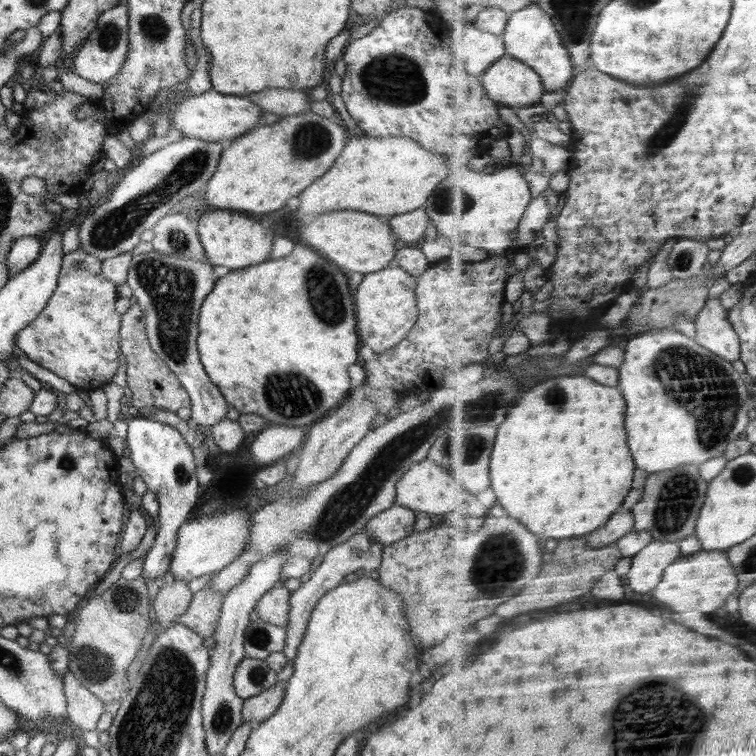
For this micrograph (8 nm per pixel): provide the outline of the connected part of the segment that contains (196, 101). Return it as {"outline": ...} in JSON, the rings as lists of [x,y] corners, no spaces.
{"outline":[[[210,89],[208,92],[192,96],[182,102],[172,101],[171,115],[175,126],[186,138],[199,138],[206,142],[229,143],[258,126],[263,110],[247,96],[228,95]]]}

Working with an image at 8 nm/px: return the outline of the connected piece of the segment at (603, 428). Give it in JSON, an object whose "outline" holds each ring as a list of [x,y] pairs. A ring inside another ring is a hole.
{"outline":[[[587,374],[540,383],[500,428],[492,460],[492,480],[500,502],[534,534],[550,539],[584,538],[604,527],[634,488],[636,460],[628,446],[626,410],[628,402],[620,388],[604,386]]]}

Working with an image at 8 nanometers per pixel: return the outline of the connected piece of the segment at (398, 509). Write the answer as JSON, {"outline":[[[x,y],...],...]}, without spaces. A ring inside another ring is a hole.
{"outline":[[[392,505],[368,521],[365,530],[383,546],[394,544],[415,531],[416,513],[405,506]]]}

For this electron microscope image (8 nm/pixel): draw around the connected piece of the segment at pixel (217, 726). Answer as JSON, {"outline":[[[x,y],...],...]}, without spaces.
{"outline":[[[285,548],[266,556],[262,561],[254,563],[250,567],[250,571],[246,573],[245,579],[240,584],[234,585],[234,588],[231,588],[224,595],[214,634],[207,642],[210,664],[206,675],[201,713],[203,716],[203,729],[205,730],[205,743],[209,755],[223,754],[231,734],[244,721],[241,715],[244,700],[235,693],[233,685],[236,667],[246,657],[244,633],[250,622],[249,614],[255,610],[256,603],[260,600],[260,597],[280,580],[282,566],[284,566],[286,560],[288,560],[288,556]]]}

